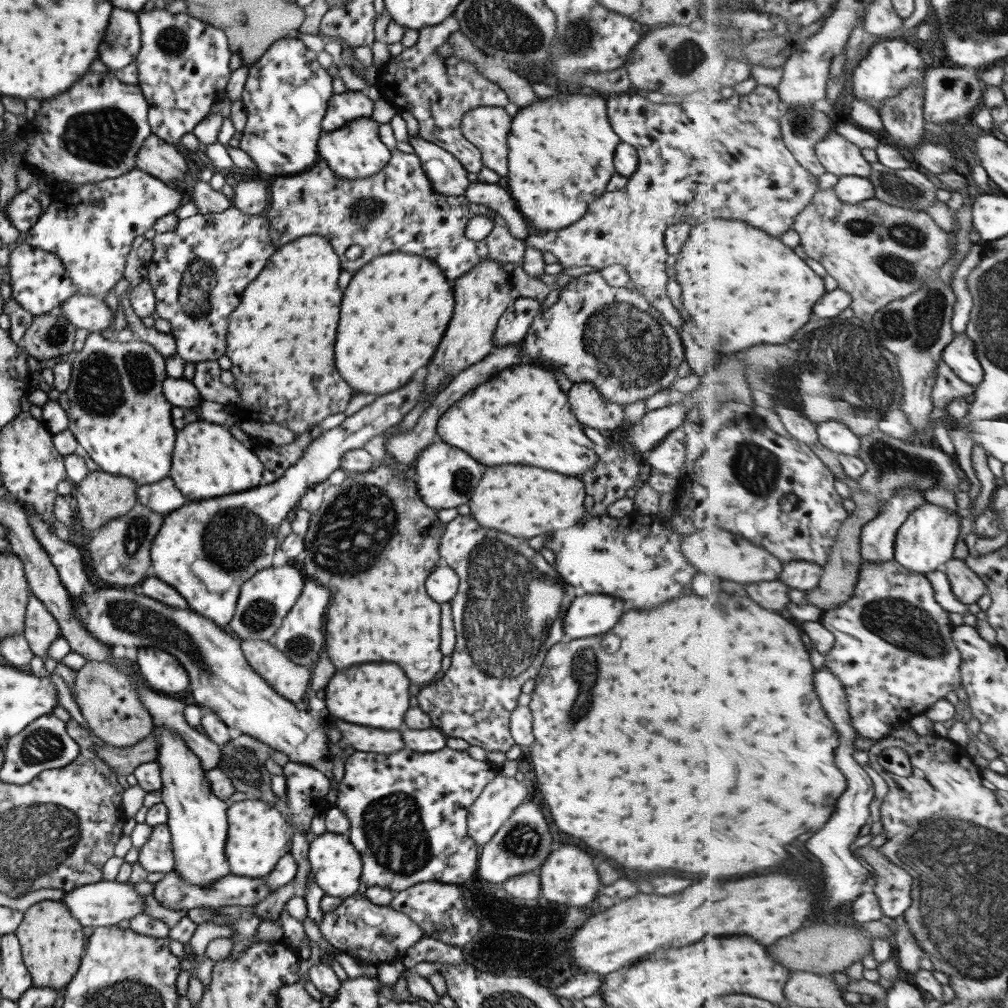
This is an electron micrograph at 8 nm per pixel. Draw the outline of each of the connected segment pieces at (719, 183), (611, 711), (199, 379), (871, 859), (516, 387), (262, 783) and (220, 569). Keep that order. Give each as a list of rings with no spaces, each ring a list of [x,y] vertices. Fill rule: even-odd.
[[[758,85],[748,95],[728,91],[717,95],[682,95],[681,98],[697,96],[697,102],[679,104],[672,101],[651,103],[643,93],[618,94],[607,99],[607,122],[620,142],[629,143],[636,150],[637,168],[626,178],[623,188],[613,192],[603,191],[603,194],[596,196],[577,222],[525,238],[525,244],[540,252],[553,254],[555,262],[562,268],[591,266],[600,270],[611,264],[620,264],[634,289],[675,330],[683,324],[684,315],[675,301],[664,263],[668,254],[663,237],[668,226],[687,223],[692,227],[707,219],[733,219],[780,237],[793,228],[796,218],[813,202],[820,190],[820,177],[803,169],[783,142],[781,124],[777,123],[777,118],[783,113],[779,108],[782,100],[774,87]]]
[[[719,594],[717,600],[707,600],[701,602],[697,596],[681,596],[681,598],[673,598],[663,602],[659,608],[653,610],[631,610],[625,612],[621,616],[621,620],[613,626],[613,630],[609,634],[615,634],[619,638],[619,648],[615,652],[615,656],[611,658],[595,658],[595,646],[599,646],[601,636],[593,636],[593,638],[576,638],[575,640],[563,639],[553,644],[549,648],[549,652],[545,652],[542,660],[542,665],[539,667],[537,674],[534,676],[534,688],[530,692],[530,701],[528,709],[532,716],[532,735],[533,742],[529,745],[529,760],[535,772],[535,780],[537,780],[537,788],[543,794],[545,804],[549,806],[549,814],[553,816],[553,824],[557,824],[557,828],[581,842],[585,842],[589,848],[605,854],[607,858],[613,858],[615,862],[619,862],[625,868],[633,868],[633,870],[641,870],[641,872],[663,872],[663,870],[681,870],[681,872],[691,872],[691,874],[701,874],[707,878],[719,878],[719,876],[735,876],[735,874],[747,874],[747,872],[757,872],[757,870],[765,870],[771,866],[779,866],[783,860],[787,860],[791,854],[787,852],[787,844],[791,844],[797,836],[809,832],[809,830],[821,830],[829,818],[833,816],[835,808],[837,808],[837,800],[839,796],[848,790],[847,778],[843,776],[843,772],[837,768],[835,764],[835,750],[839,748],[840,736],[837,734],[837,729],[833,726],[833,722],[827,712],[821,706],[821,700],[815,692],[813,686],[813,666],[811,664],[811,656],[807,650],[807,642],[803,642],[801,630],[785,620],[783,616],[761,608],[759,604],[755,604],[749,598],[743,596],[731,596],[731,594]]]
[[[216,361],[197,362],[192,383],[199,392],[201,400],[211,401],[223,406],[228,405],[235,413],[241,414],[242,404],[234,388],[219,381],[220,368]]]
[[[866,845],[858,848],[856,853],[877,875],[874,892],[879,897],[884,915],[891,919],[904,916],[912,903],[913,878],[910,872],[887,860],[880,848]]]
[[[527,364],[505,368],[463,394],[437,419],[436,439],[469,452],[483,466],[521,464],[580,477],[593,470],[597,462],[593,444],[583,436],[581,426],[569,412],[567,398],[555,378]]]
[[[239,734],[231,739],[226,745],[220,746],[221,758],[218,762],[218,769],[229,778],[231,786],[237,792],[243,792],[247,799],[257,799],[263,802],[277,804],[279,799],[273,794],[270,787],[270,774],[263,766],[268,756],[271,757],[274,751],[262,742],[251,736]]]
[[[411,380],[397,391],[378,396],[369,405],[346,416],[337,427],[323,431],[310,441],[297,462],[271,484],[259,484],[245,492],[225,494],[213,500],[191,502],[165,514],[151,543],[149,573],[175,588],[195,614],[225,628],[234,615],[240,586],[255,572],[271,566],[279,522],[298,508],[301,495],[317,483],[324,484],[329,474],[340,469],[344,452],[362,448],[373,436],[397,425],[416,405],[423,388],[423,382]]]

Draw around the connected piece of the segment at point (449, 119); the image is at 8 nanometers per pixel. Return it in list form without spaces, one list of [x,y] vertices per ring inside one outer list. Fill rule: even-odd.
[[[448,16],[439,24],[418,29],[413,46],[403,48],[393,61],[372,69],[372,79],[381,99],[396,111],[409,112],[417,120],[418,136],[452,154],[461,166],[473,176],[481,167],[480,152],[461,134],[461,117],[477,107],[503,107],[508,98],[494,82],[480,75],[472,62],[454,56],[439,57],[435,49],[447,36],[458,30],[455,17]]]

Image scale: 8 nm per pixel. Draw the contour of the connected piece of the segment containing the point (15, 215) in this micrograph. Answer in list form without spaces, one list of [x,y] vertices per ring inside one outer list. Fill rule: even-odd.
[[[17,190],[5,207],[9,222],[19,232],[29,230],[29,227],[39,218],[42,211],[36,197],[31,197],[25,191],[20,190]]]

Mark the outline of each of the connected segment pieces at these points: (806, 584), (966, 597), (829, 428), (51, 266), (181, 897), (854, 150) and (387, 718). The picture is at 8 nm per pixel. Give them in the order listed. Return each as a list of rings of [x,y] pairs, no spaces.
[[[796,560],[784,563],[781,580],[789,584],[791,588],[797,588],[803,592],[815,590],[824,576],[824,567],[820,564]]]
[[[953,559],[943,568],[955,596],[965,604],[975,605],[990,593],[988,584],[963,559]]]
[[[835,420],[819,422],[817,424],[820,442],[835,455],[838,453],[859,456],[862,437],[846,424]]]
[[[25,242],[11,249],[8,255],[8,266],[8,284],[11,288],[11,297],[23,310],[26,310],[32,316],[54,313],[70,296],[77,293],[64,264],[57,256],[33,248]]]
[[[171,870],[163,876],[162,880],[153,884],[153,898],[162,906],[171,910],[185,911],[204,906],[225,907],[225,906],[251,906],[257,904],[261,899],[273,894],[274,890],[269,890],[263,884],[262,878],[247,878],[243,876],[233,876],[231,874],[221,877],[209,887],[197,887],[189,885]]]
[[[834,130],[817,145],[816,153],[826,172],[838,177],[855,175],[868,178],[872,175],[872,164],[865,158],[862,149]]]
[[[357,664],[335,672],[325,684],[325,708],[331,716],[359,726],[395,730],[403,724],[403,714],[409,708],[409,680],[395,664]]]

